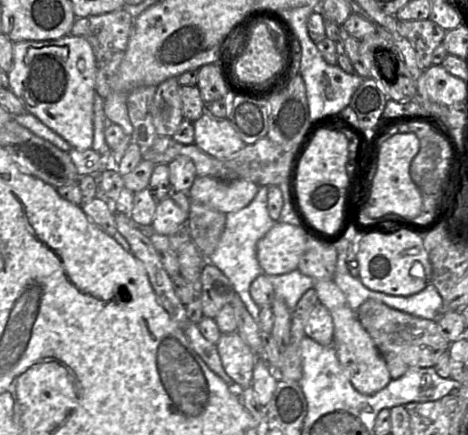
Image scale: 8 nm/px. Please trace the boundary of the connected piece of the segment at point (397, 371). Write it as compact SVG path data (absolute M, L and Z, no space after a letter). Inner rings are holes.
M375 299L362 303L356 314L386 361L392 379L403 376L410 368L434 367L442 355L448 353L450 342L437 320L405 313Z

